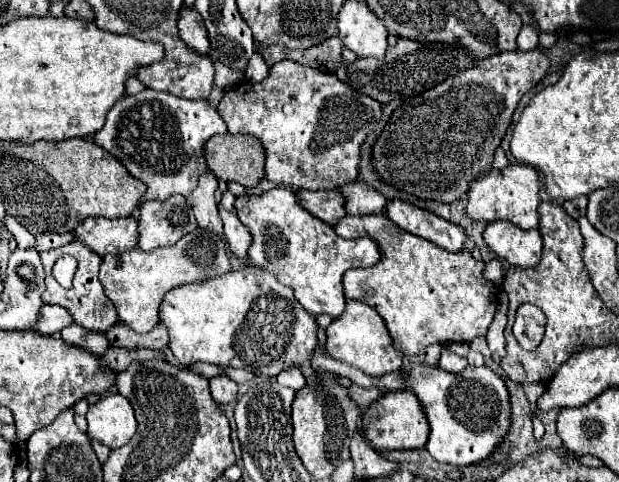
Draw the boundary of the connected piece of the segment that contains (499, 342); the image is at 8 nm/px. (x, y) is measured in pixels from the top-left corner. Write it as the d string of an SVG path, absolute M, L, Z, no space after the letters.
M501 293L499 295L499 307L497 307L497 313L495 313L495 319L493 323L489 325L489 331L487 331L487 343L489 343L489 351L493 355L493 361L499 365L503 355L507 355L505 351L505 323L507 323L507 295Z

